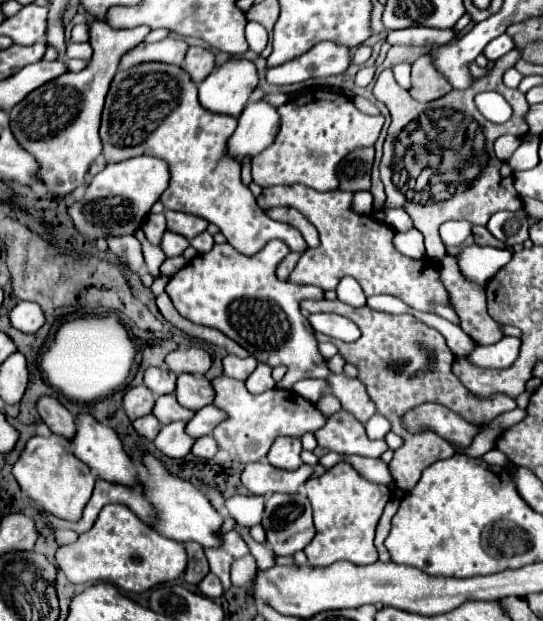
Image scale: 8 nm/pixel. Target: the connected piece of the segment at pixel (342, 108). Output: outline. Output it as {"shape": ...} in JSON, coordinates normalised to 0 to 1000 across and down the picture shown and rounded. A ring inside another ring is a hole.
{"shape":[[[591,145],[573,155],[547,155],[532,167],[514,174],[517,209],[481,251],[466,254],[462,283],[481,303],[495,300],[540,300],[558,296],[584,309],[610,309],[624,300],[617,271],[621,264],[657,238],[680,238],[694,229],[709,190],[676,187],[661,180],[646,158],[624,148]]]}

